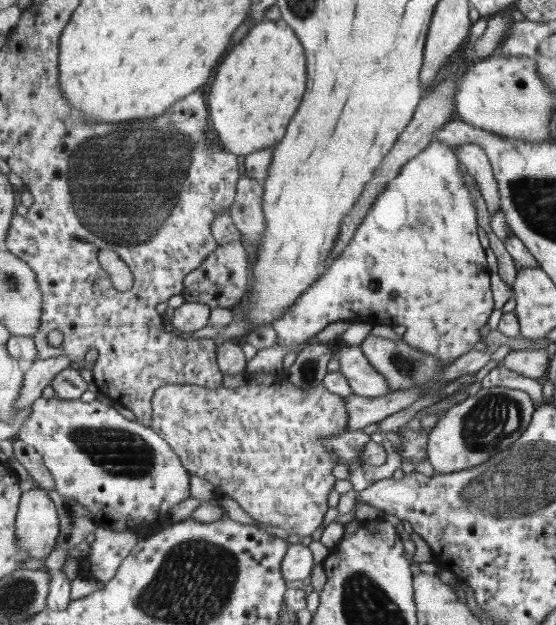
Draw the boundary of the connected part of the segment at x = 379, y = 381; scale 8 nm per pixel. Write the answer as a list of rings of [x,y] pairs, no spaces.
[[[360,346],[338,349],[340,372],[348,379],[354,394],[364,397],[380,397],[392,392],[388,380],[371,364]]]

